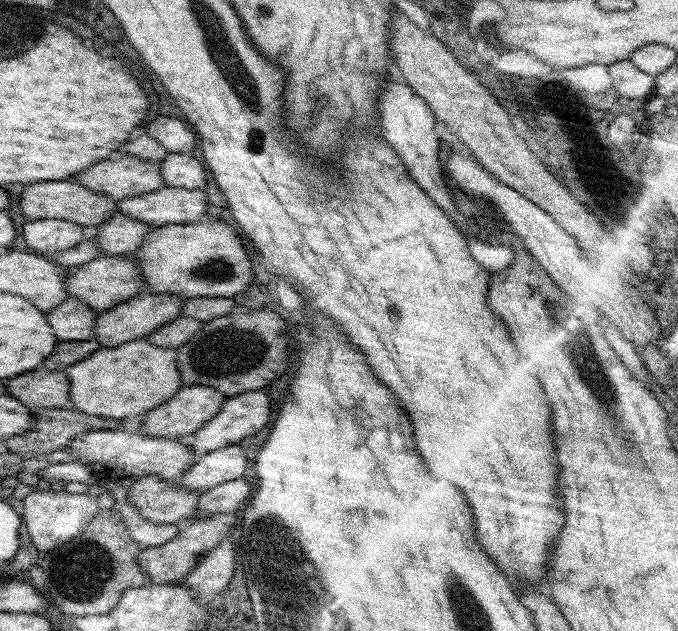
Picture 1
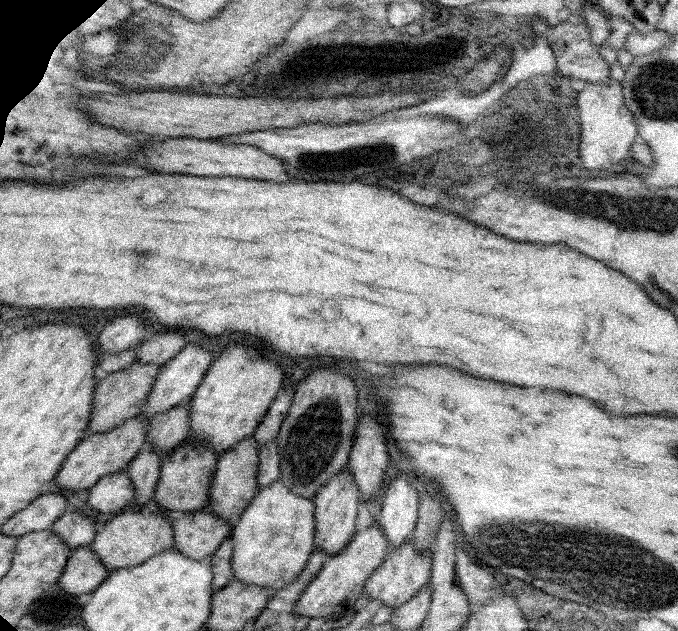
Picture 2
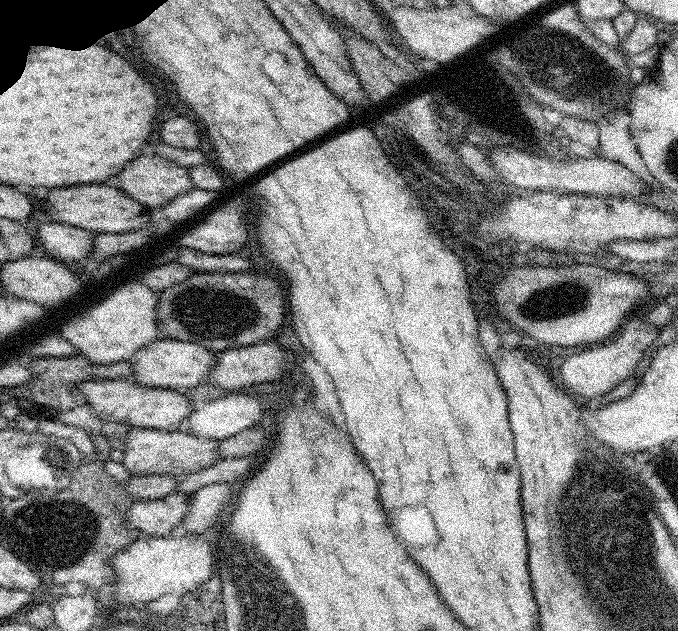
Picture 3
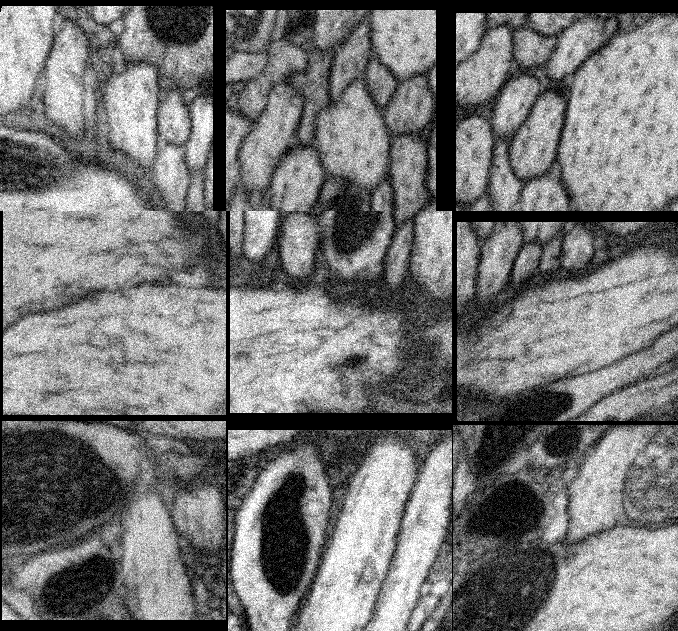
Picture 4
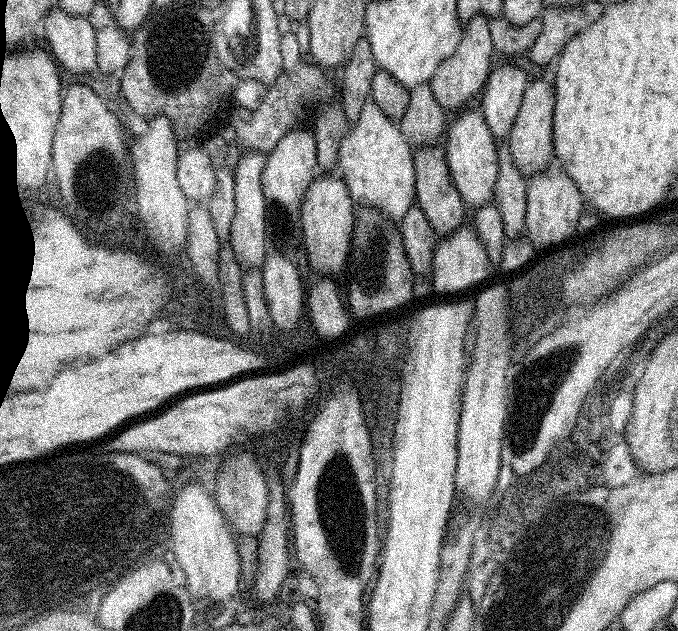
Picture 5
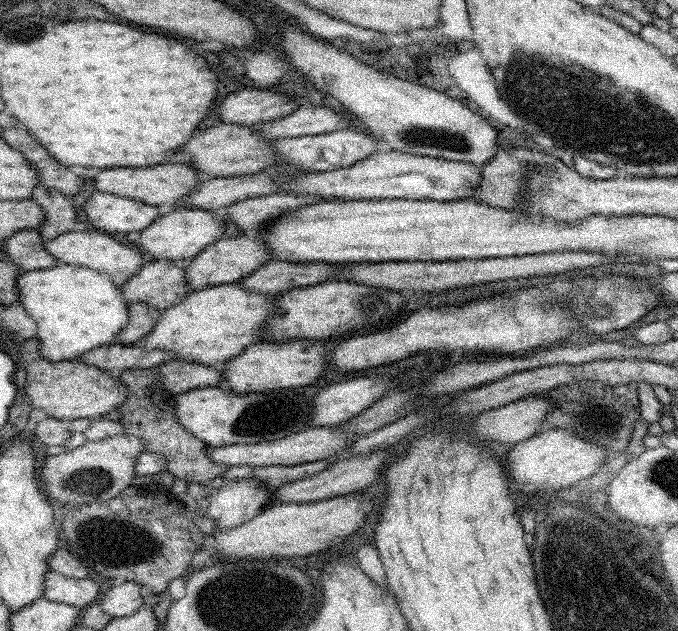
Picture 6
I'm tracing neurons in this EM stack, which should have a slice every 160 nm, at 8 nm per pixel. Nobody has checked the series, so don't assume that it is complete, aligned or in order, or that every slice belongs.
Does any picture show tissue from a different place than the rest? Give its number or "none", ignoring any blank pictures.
none

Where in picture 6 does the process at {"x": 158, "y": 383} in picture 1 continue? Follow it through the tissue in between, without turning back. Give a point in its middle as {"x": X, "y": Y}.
{"x": 211, "y": 325}

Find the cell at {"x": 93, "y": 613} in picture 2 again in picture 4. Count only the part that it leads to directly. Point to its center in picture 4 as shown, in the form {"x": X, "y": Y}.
{"x": 413, "y": 25}

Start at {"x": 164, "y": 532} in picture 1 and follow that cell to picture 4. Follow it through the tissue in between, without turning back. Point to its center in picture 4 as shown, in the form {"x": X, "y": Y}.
{"x": 204, "y": 121}

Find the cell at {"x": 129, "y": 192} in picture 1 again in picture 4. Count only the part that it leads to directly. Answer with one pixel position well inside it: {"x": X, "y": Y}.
{"x": 543, "y": 203}

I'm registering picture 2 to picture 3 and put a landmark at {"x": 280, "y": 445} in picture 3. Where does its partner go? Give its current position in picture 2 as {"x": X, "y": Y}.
{"x": 456, "y": 451}

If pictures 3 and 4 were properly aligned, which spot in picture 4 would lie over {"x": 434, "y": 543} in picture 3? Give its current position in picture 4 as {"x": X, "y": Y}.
{"x": 89, "y": 336}

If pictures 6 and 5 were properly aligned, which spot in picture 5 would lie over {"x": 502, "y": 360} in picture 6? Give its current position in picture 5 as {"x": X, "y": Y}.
{"x": 294, "y": 456}

